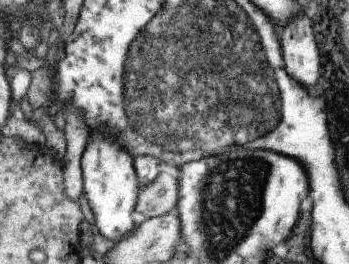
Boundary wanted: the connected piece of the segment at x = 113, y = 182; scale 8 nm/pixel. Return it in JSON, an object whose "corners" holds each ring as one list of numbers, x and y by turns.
{"corners":[[95,131,89,132,87,145,80,159,80,168,82,192,93,213,93,225,97,233,114,243,127,237,137,225,133,207,139,186,133,169,133,158,125,149,121,149,121,145,117,145,117,133,105,131,103,135,99,135]]}

